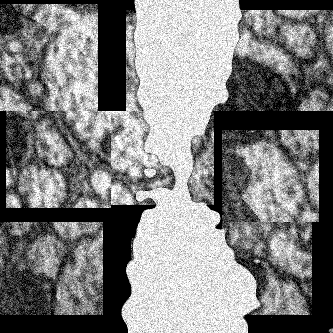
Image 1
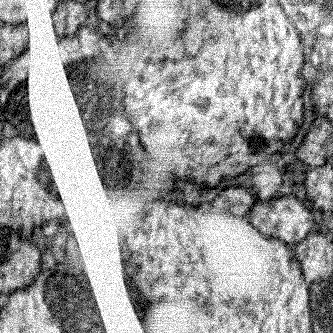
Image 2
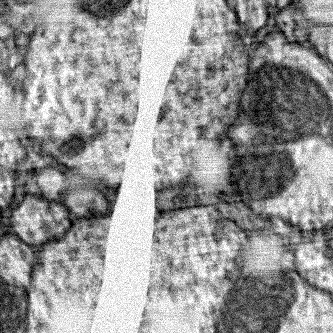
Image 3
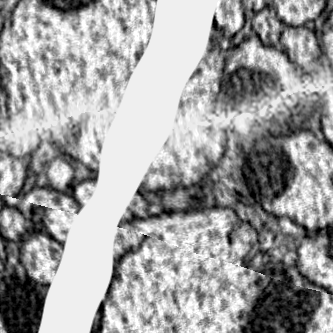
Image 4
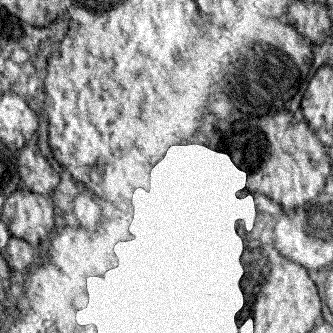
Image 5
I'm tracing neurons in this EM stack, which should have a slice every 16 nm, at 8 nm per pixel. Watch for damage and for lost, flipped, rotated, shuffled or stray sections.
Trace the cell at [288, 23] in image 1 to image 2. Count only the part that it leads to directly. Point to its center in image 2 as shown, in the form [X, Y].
[7, 43]

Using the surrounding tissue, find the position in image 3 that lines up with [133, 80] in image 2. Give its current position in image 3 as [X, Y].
[233, 86]

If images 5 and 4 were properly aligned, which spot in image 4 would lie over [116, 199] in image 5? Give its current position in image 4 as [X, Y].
[89, 161]

